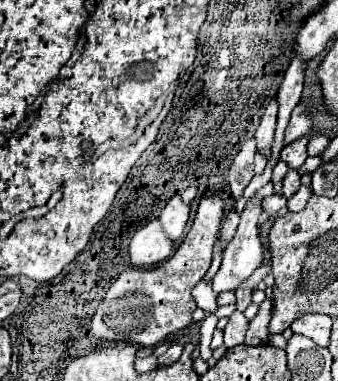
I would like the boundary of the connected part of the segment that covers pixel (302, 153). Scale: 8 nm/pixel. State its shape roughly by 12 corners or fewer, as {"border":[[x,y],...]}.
{"border":[[309,139],[283,147],[281,161],[299,169],[307,159]]}

